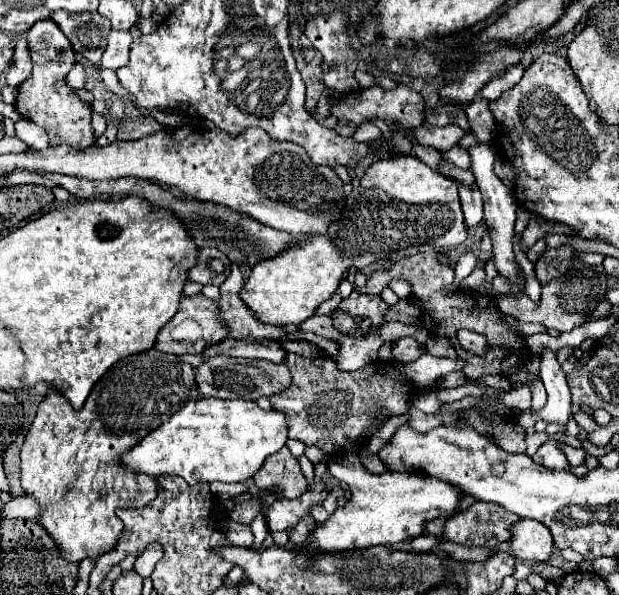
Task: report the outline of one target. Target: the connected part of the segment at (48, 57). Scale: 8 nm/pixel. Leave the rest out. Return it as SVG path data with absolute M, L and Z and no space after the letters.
M52 19L38 21L34 27L26 33L28 49L32 55L32 75L18 87L18 101L16 111L28 119L46 129L50 137L50 145L70 145L70 147L90 147L94 143L92 133L92 107L84 103L72 87L66 85L66 75L74 67L74 51L66 35L58 29L58 25Z

